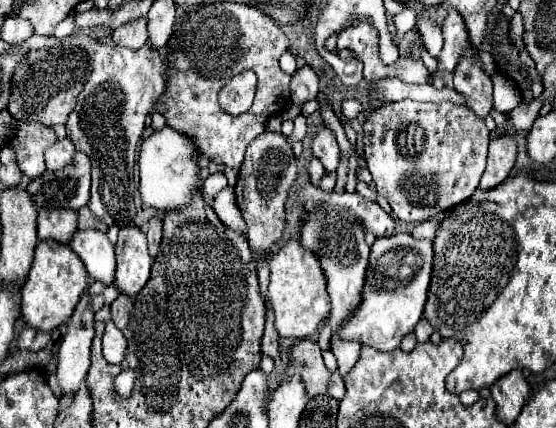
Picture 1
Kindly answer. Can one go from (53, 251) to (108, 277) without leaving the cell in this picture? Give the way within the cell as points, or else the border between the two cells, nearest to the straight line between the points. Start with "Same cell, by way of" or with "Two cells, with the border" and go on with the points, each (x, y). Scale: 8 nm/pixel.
Two cells, with the border (68, 245), (80, 257), (81, 263), (84, 263), (85, 271), (87, 271), (88, 273), (90, 282)

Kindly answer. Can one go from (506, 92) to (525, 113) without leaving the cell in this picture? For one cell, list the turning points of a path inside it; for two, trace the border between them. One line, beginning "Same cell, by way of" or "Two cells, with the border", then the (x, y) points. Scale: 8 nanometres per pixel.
Two cells, with the border (508, 116), (509, 113), (512, 112), (514, 108), (517, 108), (523, 101)

